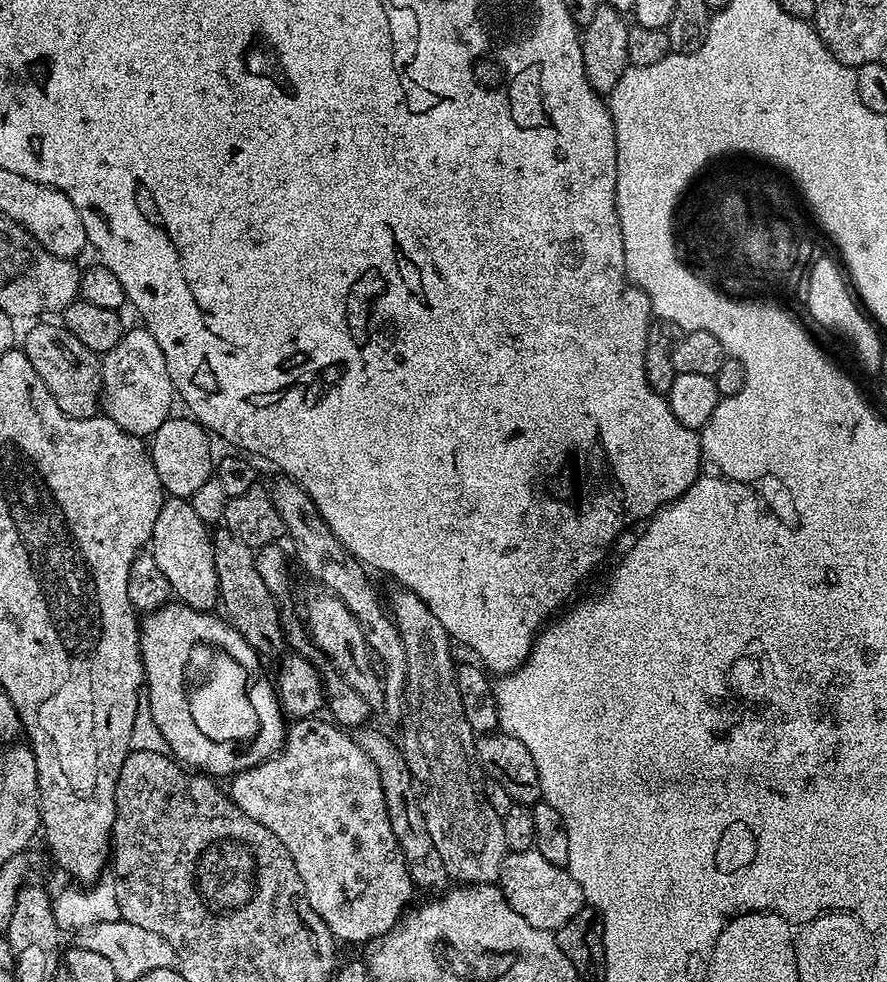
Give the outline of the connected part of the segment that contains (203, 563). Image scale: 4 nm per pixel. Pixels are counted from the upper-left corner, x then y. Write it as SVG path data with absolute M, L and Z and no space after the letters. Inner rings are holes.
M168 496L162 510L158 510L158 522L154 522L150 541L154 562L158 562L158 570L166 574L166 582L172 587L175 599L200 612L215 609L220 599L218 574L214 570L212 537L209 525L204 524L198 514L194 514L191 499Z

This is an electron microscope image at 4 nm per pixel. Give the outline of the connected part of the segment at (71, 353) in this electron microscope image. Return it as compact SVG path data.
M63 323L36 324L24 336L22 351L30 358L30 366L38 370L38 378L46 382L46 390L58 402L58 410L66 415L72 412L88 412L97 415L102 408L101 357L91 352L78 338L70 335Z

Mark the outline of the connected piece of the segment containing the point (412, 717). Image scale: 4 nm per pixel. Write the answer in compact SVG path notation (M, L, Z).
M396 590L392 596L391 619L396 621L396 628L402 634L402 642L406 646L406 694L404 695L405 728L402 751L406 758L406 766L410 766L410 774L416 783L418 806L422 806L422 814L426 817L426 826L430 829L430 838L434 838L434 847L442 858L442 866L446 866L449 877L461 885L496 884L500 879L500 871L504 858L509 850L506 846L506 834L502 831L502 818L490 806L484 793L486 777L480 760L476 756L477 733L473 732L470 722L466 722L466 714L462 706L462 698L456 685L457 661L452 661L453 641L448 631L434 618L434 614L418 598L418 594L407 590Z

